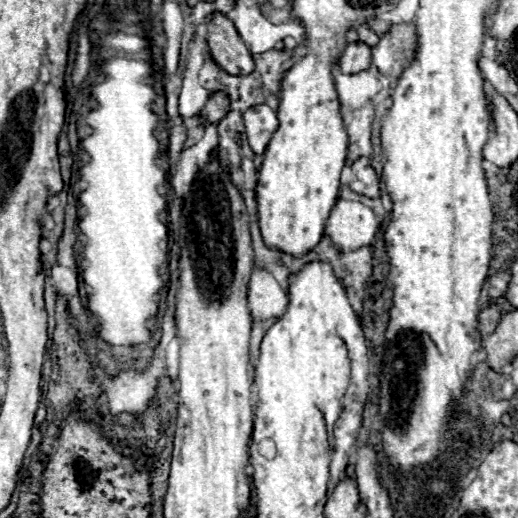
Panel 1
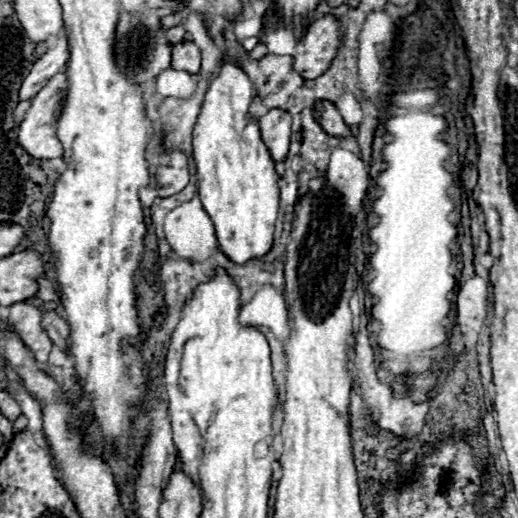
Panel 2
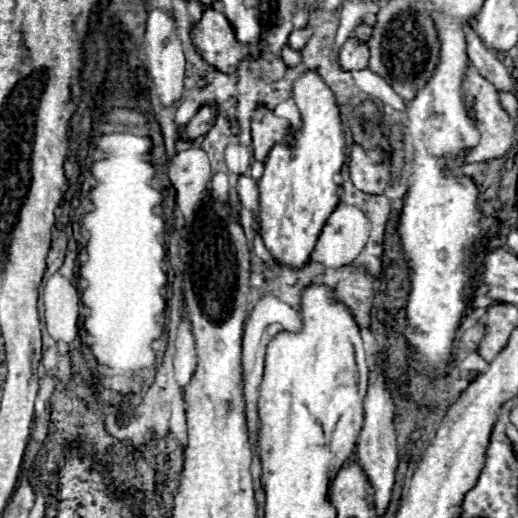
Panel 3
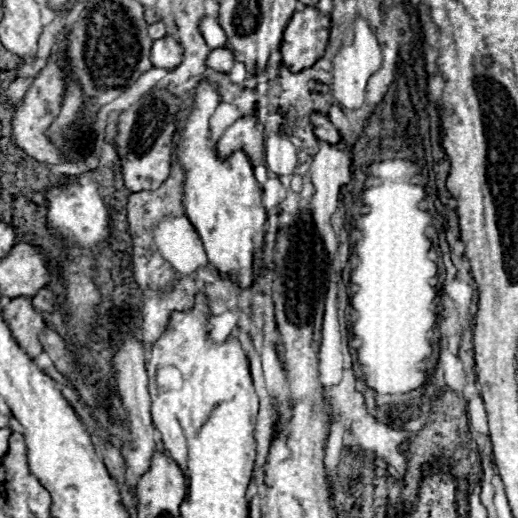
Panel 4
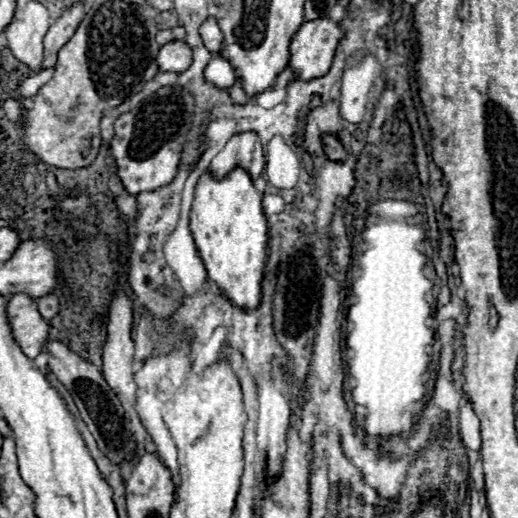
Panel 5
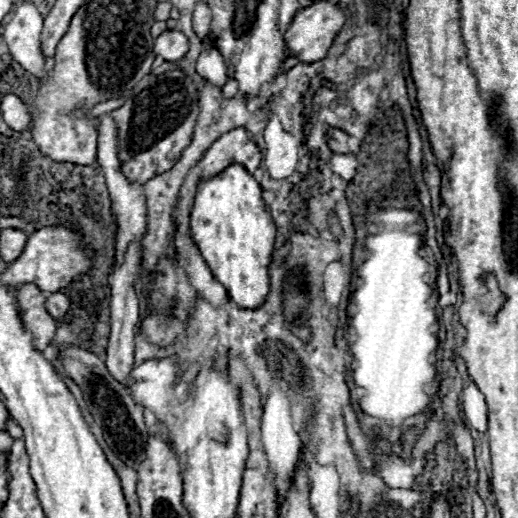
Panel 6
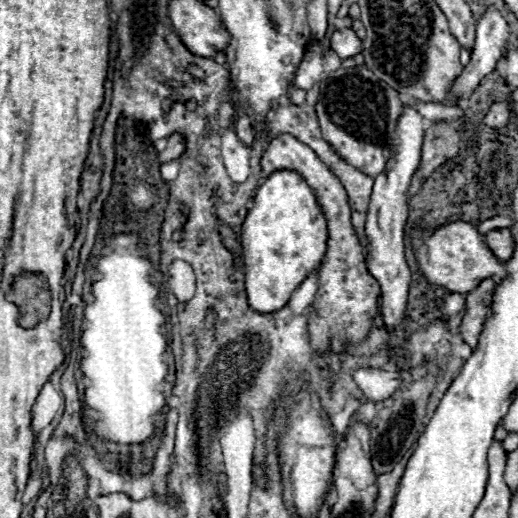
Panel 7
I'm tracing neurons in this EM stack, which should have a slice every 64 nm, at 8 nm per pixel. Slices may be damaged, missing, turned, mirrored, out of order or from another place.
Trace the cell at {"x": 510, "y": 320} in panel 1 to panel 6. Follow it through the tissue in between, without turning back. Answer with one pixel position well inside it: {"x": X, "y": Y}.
{"x": 31, "y": 301}

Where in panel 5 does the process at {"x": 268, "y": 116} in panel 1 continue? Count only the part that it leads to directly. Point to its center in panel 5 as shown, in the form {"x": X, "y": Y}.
{"x": 246, "y": 150}

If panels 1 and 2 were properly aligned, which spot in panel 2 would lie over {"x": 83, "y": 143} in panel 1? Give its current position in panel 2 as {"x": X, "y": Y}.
{"x": 455, "y": 151}

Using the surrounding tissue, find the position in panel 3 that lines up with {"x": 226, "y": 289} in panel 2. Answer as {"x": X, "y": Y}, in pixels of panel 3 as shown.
{"x": 308, "y": 287}

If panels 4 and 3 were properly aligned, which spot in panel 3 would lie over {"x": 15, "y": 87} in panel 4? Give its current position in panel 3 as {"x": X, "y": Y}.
{"x": 502, "y": 87}

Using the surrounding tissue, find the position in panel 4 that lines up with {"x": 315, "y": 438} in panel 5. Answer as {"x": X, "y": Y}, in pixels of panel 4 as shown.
{"x": 323, "y": 425}

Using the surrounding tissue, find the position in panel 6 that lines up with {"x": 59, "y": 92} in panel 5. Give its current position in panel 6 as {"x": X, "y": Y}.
{"x": 55, "y": 88}

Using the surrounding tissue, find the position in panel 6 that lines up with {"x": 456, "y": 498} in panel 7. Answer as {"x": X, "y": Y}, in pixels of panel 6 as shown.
{"x": 61, "y": 498}

